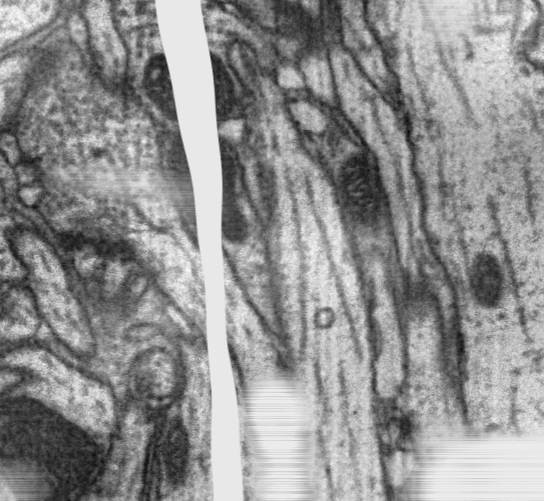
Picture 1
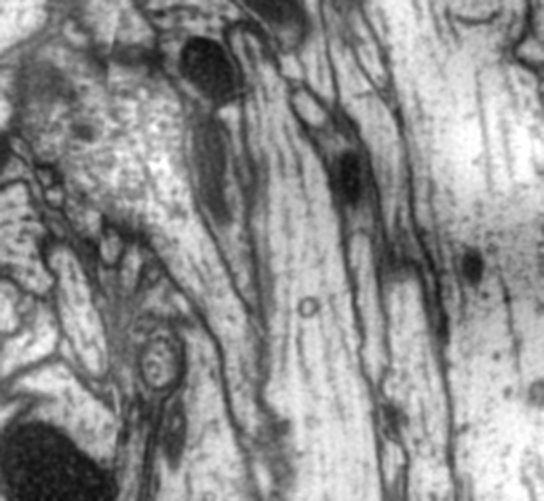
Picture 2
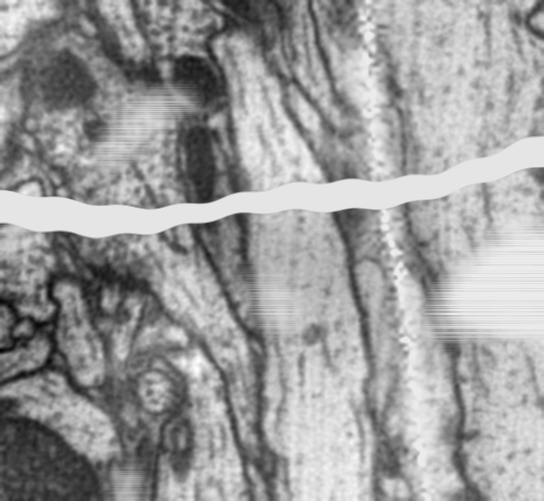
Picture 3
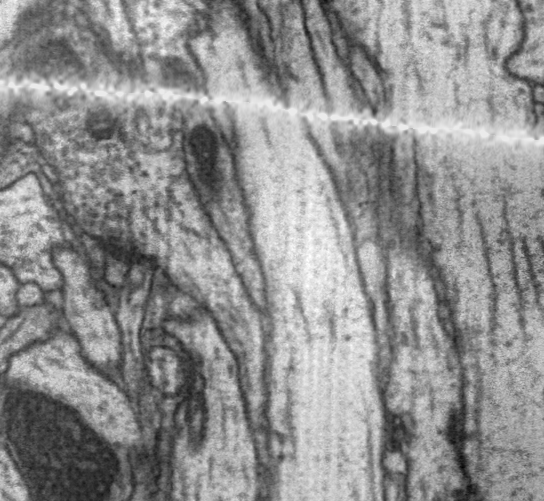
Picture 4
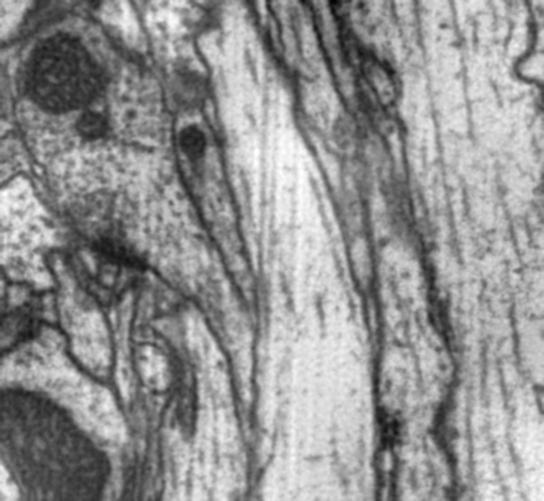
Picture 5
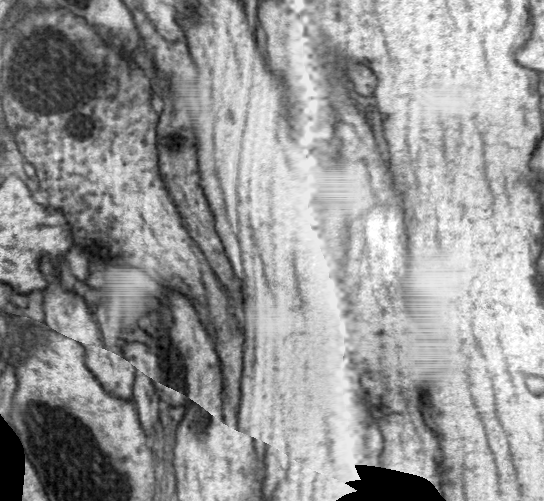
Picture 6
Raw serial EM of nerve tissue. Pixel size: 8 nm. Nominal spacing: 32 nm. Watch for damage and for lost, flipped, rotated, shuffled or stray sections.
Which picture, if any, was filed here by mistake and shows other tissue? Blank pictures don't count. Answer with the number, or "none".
none

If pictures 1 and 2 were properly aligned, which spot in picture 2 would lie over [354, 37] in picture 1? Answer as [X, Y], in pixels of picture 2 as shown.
[351, 34]

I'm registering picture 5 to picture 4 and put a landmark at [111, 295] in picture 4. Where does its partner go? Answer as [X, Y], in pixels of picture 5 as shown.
[102, 294]

